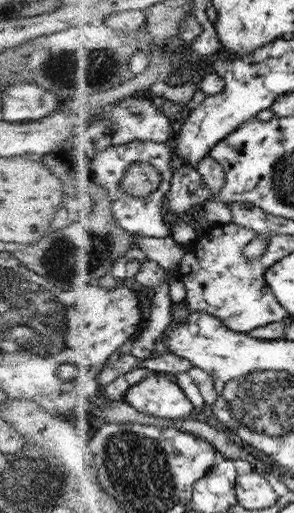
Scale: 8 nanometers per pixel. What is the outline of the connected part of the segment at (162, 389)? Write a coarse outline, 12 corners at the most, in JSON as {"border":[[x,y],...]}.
{"border":[[154,376],[124,399],[156,420],[187,420],[196,406],[179,385]]}

